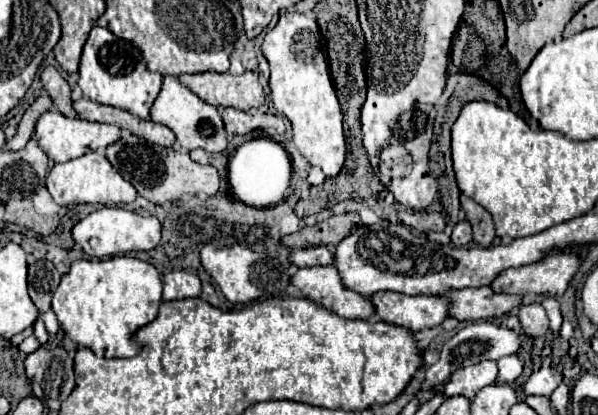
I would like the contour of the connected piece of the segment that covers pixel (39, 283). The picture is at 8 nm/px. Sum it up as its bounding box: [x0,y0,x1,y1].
[29,260,61,334]

